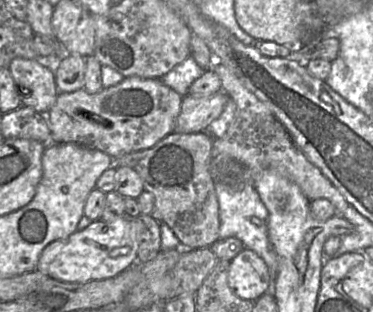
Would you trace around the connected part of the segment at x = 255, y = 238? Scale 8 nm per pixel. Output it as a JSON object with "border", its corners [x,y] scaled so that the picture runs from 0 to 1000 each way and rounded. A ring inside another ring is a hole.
{"border":[[[576,583],[574,603],[587,657],[587,766],[635,763],[651,779],[657,795],[681,804],[708,833],[727,885],[727,913],[713,939],[735,949],[735,897],[740,891],[745,833],[718,763],[718,676],[710,657],[702,651],[678,590],[654,590],[646,603],[622,603]]]}

